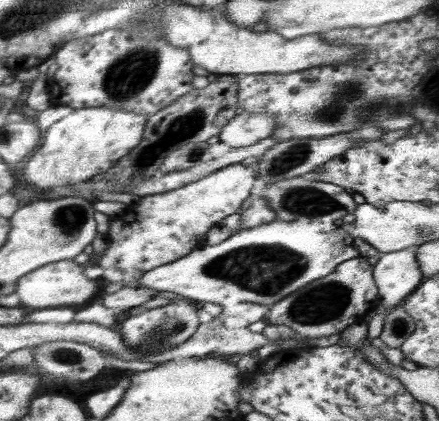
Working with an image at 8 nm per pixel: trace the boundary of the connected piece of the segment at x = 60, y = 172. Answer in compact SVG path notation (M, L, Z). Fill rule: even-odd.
M90 106L74 110L43 133L39 147L23 168L22 178L26 178L26 182L22 184L34 184L38 188L63 187L103 174L140 144L147 122L145 114L118 110L117 107Z

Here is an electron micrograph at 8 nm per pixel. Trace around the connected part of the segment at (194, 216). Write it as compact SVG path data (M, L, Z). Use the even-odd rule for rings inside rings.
M253 162L231 164L186 186L141 197L127 205L120 216L110 221L105 235L108 247L95 262L104 269L102 279L130 286L145 272L170 264L202 246L208 230L223 225L224 218L236 214L248 198L257 179L257 170L250 164Z

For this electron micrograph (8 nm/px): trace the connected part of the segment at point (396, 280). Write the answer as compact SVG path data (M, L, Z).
M410 247L386 253L373 266L377 296L389 312L423 281L415 252L416 247Z

